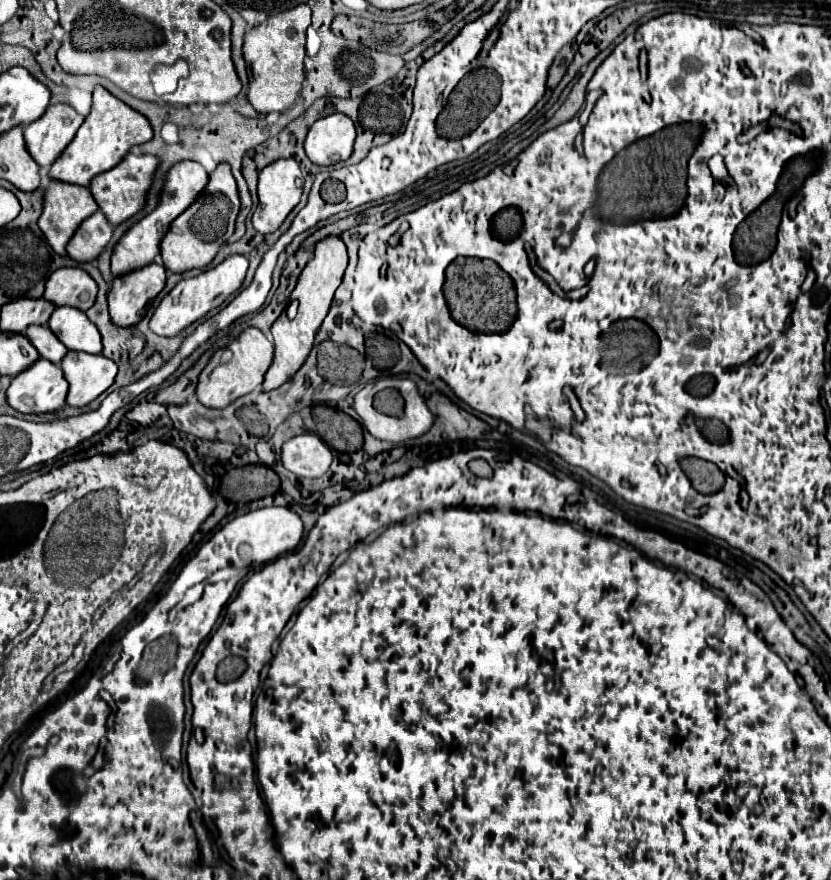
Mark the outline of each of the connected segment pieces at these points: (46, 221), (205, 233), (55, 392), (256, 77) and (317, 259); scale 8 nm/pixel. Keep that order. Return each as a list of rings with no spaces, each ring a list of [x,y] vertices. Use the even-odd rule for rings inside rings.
[[[50,179],[48,187],[44,189],[44,209],[42,209],[42,215],[38,219],[38,227],[42,229],[42,233],[44,233],[46,241],[50,243],[50,247],[56,253],[66,255],[66,251],[64,251],[66,241],[74,235],[74,231],[78,229],[78,225],[86,217],[90,217],[96,209],[98,209],[98,205],[90,197],[88,187],[78,187],[78,185],[70,185],[70,183],[62,183],[62,181]]]
[[[218,163],[218,167],[208,177],[206,189],[202,189],[198,199],[172,221],[168,233],[164,235],[160,243],[160,255],[164,259],[164,267],[172,273],[206,267],[218,253],[220,245],[224,245],[228,237],[234,233],[234,221],[238,211],[240,211],[240,199],[230,165]]]
[[[46,359],[18,373],[6,389],[8,403],[20,413],[48,413],[66,403],[68,381],[62,369]]]
[[[296,5],[294,9],[276,13],[264,23],[252,27],[244,37],[244,59],[250,67],[248,101],[258,113],[286,111],[294,105],[302,81],[304,81],[304,57],[306,57],[306,29],[310,25],[310,7]]]
[[[328,235],[316,243],[314,257],[304,267],[304,271],[296,283],[296,289],[292,291],[292,299],[300,301],[296,317],[288,319],[286,315],[280,315],[276,319],[276,323],[272,325],[274,361],[264,377],[264,391],[272,391],[272,389],[280,387],[282,383],[286,383],[306,361],[306,357],[314,345],[314,335],[330,309],[334,291],[342,283],[342,275],[346,271],[346,265],[348,265],[348,255],[346,255],[346,245],[342,243],[340,235]]]

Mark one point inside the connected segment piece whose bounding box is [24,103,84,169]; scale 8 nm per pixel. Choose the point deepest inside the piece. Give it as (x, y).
(45, 140)

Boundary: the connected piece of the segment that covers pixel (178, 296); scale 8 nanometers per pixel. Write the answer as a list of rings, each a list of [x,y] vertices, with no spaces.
[[[230,255],[220,265],[216,265],[214,269],[208,269],[196,277],[178,281],[176,287],[168,295],[164,295],[164,299],[156,307],[156,311],[150,319],[150,329],[156,335],[164,335],[164,337],[178,335],[190,323],[198,321],[200,317],[204,317],[214,307],[222,305],[242,285],[242,281],[246,277],[246,269],[248,269],[248,259],[244,255]]]

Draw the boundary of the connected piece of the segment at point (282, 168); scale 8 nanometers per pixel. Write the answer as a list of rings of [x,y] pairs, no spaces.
[[[294,159],[274,161],[262,169],[258,177],[258,209],[252,215],[252,225],[258,233],[274,233],[286,215],[298,205],[302,189],[296,187],[300,165]]]

